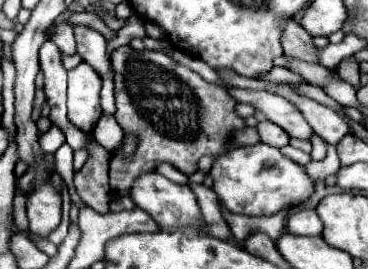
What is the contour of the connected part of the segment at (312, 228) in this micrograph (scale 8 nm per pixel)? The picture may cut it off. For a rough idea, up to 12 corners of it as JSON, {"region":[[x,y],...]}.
{"region":[[300,208],[286,220],[286,230],[300,236],[322,236],[316,210]]}

